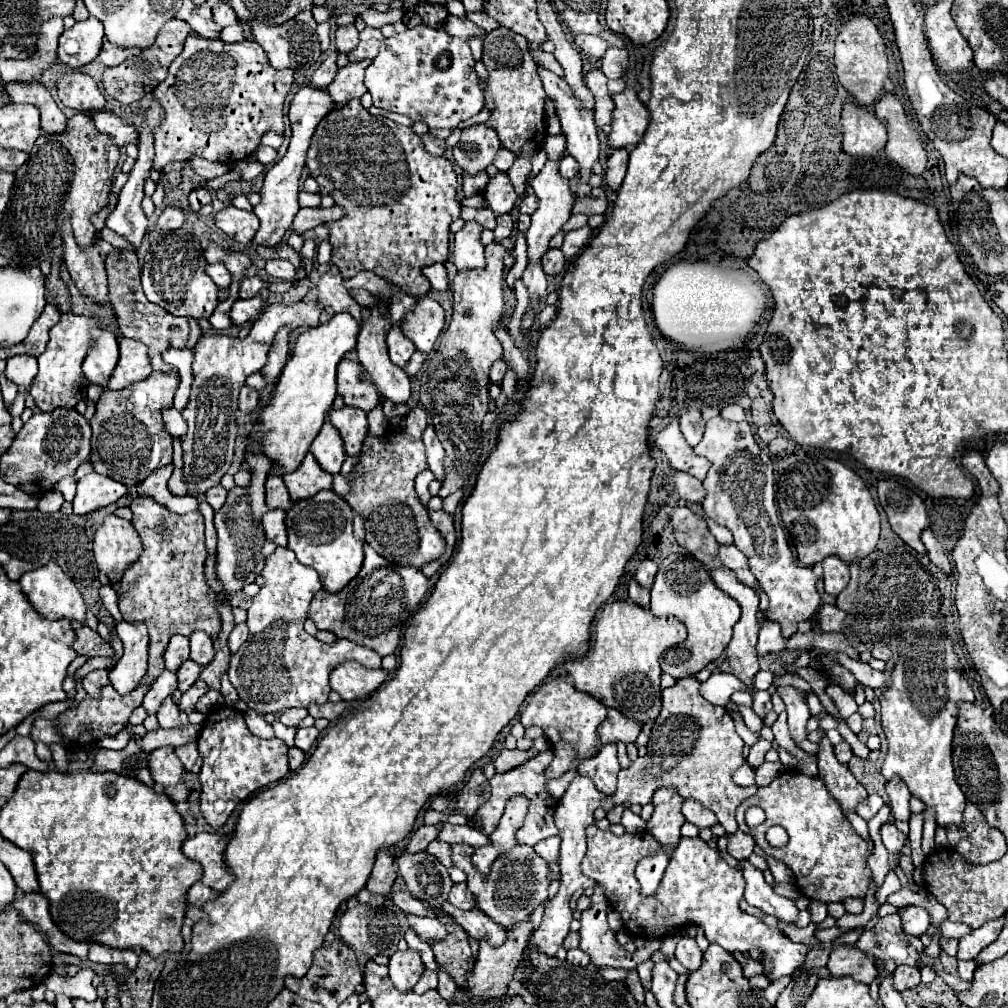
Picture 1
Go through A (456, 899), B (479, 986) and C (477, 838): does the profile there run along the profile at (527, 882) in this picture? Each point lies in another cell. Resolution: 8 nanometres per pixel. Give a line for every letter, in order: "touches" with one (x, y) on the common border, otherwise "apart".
A: touches (472, 893)
B: touches (516, 922)
C: touches (464, 843)

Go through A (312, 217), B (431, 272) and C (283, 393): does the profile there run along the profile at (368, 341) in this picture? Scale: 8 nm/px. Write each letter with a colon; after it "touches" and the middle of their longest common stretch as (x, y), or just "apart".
A: apart
B: apart
C: touches (357, 337)

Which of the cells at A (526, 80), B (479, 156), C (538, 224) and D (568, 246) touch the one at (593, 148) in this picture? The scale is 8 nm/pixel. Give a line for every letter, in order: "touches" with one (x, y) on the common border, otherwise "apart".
A: touches (541, 81)
B: apart
C: touches (565, 141)
D: apart

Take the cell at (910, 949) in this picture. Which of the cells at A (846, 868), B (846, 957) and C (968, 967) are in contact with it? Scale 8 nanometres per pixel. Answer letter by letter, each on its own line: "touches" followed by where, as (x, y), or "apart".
A: apart
B: touches (861, 950)
C: apart

